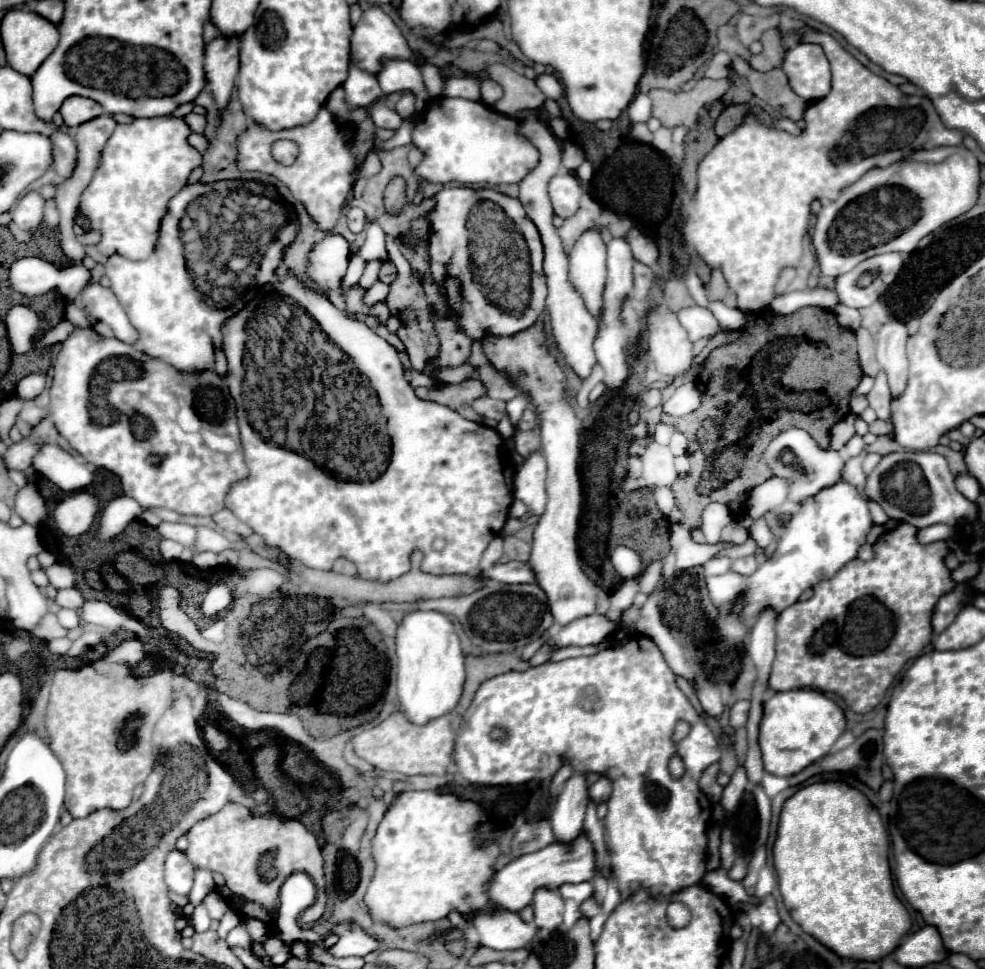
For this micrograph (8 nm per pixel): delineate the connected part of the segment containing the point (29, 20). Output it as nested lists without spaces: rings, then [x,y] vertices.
[[[9,10],[1,22],[1,38],[9,66],[23,76],[33,76],[35,70],[43,64],[43,60],[55,50],[59,42],[59,32],[55,24],[41,18],[39,14],[27,10]]]

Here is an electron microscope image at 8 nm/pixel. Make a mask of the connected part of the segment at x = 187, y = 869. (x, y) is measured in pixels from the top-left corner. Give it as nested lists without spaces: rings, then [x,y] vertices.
[[[173,850],[169,854],[169,858],[165,860],[165,876],[167,876],[167,886],[171,890],[177,890],[177,894],[187,896],[193,888],[193,876],[195,870],[191,868],[191,862],[187,860],[187,856],[179,850]]]

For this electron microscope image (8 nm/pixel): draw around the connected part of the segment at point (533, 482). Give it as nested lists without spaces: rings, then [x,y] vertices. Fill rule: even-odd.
[[[533,452],[525,464],[517,470],[513,488],[515,498],[527,506],[527,512],[533,516],[541,516],[545,510],[547,494],[545,494],[545,476],[547,466],[541,452]]]

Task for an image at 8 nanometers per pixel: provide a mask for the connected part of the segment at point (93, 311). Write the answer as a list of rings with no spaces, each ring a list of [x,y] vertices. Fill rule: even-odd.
[[[87,284],[83,290],[83,310],[87,316],[95,322],[105,322],[113,332],[115,338],[119,338],[125,344],[135,344],[137,330],[129,324],[129,318],[123,310],[123,306],[117,302],[111,288],[105,288],[101,284]]]

